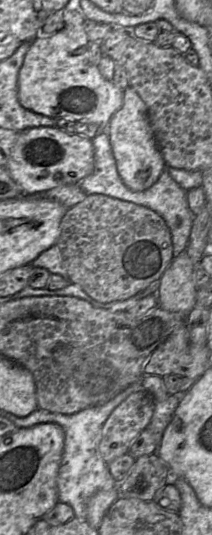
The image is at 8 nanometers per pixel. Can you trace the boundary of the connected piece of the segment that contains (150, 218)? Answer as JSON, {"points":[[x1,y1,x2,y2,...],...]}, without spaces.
{"points":[[104,194,88,195,66,211,60,224,57,246,61,250,70,283,77,284,94,300,103,303,126,300,146,289,152,282,161,279,175,258,170,229,158,213]]}

